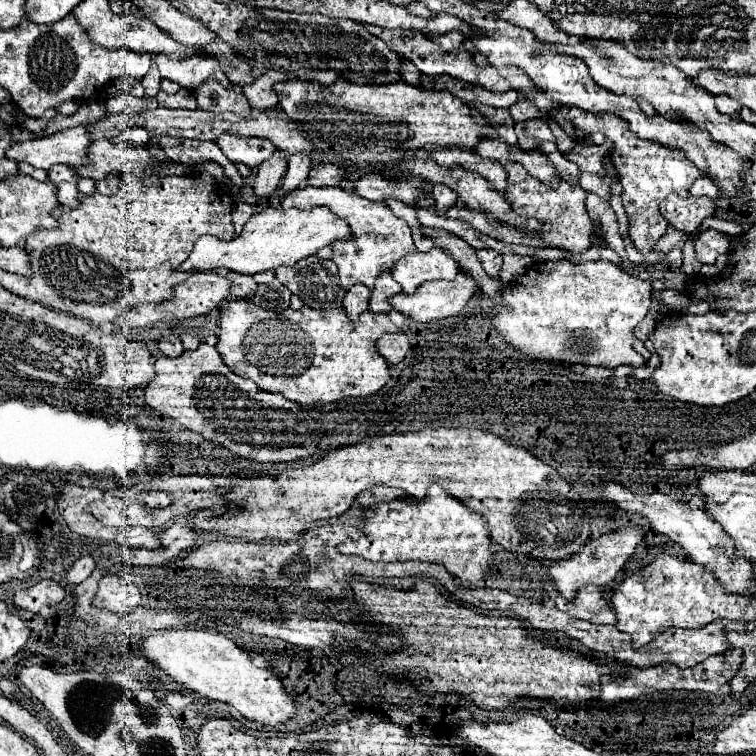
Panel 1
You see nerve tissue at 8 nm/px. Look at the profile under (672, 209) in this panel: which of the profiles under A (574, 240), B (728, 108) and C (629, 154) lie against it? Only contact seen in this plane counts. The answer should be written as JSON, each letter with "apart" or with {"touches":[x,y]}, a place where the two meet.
{"A":"apart","B":"apart","C":{"touches":[663,200]}}

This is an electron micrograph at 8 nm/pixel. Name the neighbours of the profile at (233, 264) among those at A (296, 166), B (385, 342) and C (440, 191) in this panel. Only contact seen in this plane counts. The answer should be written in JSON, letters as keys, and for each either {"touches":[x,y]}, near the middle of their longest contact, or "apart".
{"A":"apart","B":"apart","C":"apart"}

